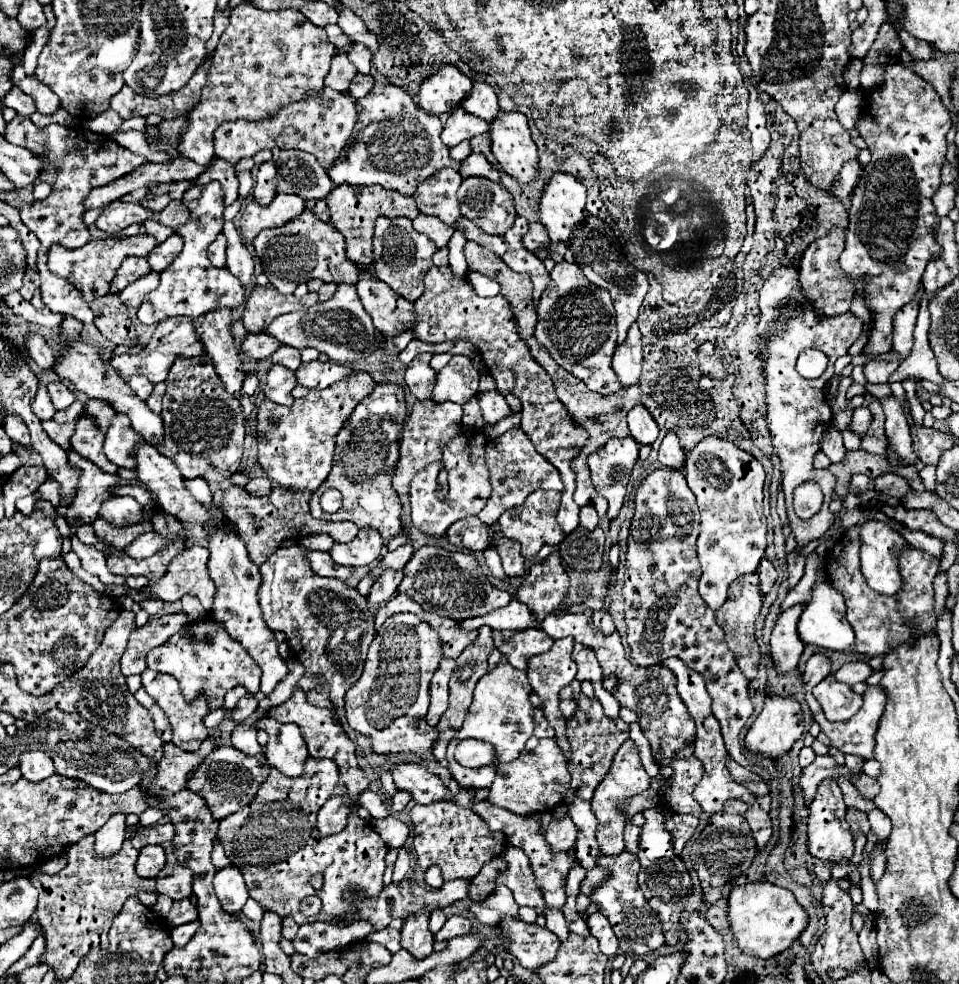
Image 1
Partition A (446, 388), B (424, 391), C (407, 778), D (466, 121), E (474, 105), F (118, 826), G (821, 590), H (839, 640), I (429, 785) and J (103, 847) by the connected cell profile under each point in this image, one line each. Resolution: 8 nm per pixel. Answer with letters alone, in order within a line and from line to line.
A
B
C I
D
E
F J
G H

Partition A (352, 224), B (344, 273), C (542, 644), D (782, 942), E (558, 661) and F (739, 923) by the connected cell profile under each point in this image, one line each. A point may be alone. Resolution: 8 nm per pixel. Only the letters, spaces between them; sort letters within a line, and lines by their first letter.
A
B
C
D F
E

